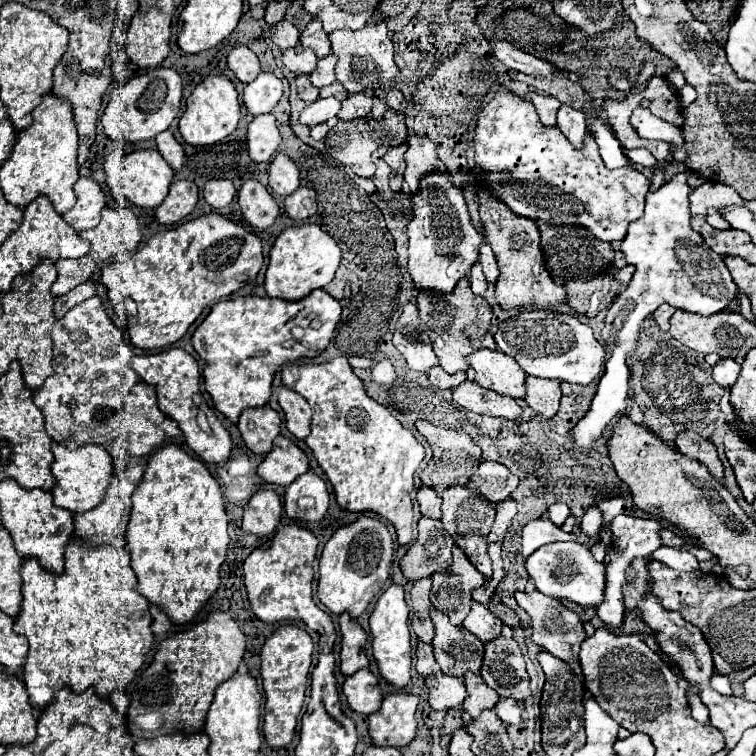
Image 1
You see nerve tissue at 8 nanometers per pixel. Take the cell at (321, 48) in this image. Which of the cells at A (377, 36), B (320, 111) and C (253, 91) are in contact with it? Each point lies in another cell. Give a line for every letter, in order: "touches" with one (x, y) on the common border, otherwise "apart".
A: touches (330, 43)
B: apart
C: apart

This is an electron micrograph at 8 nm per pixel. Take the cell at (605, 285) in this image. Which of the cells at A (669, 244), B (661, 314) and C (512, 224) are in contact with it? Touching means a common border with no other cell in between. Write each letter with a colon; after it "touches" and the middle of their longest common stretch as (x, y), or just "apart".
A: touches (614, 300)
B: apart
C: touches (545, 265)

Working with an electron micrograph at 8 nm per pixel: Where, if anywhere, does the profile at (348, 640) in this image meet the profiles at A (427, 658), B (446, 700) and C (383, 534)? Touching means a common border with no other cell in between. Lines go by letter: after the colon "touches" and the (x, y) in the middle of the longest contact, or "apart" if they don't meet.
A: apart
B: apart
C: touches (349, 614)

